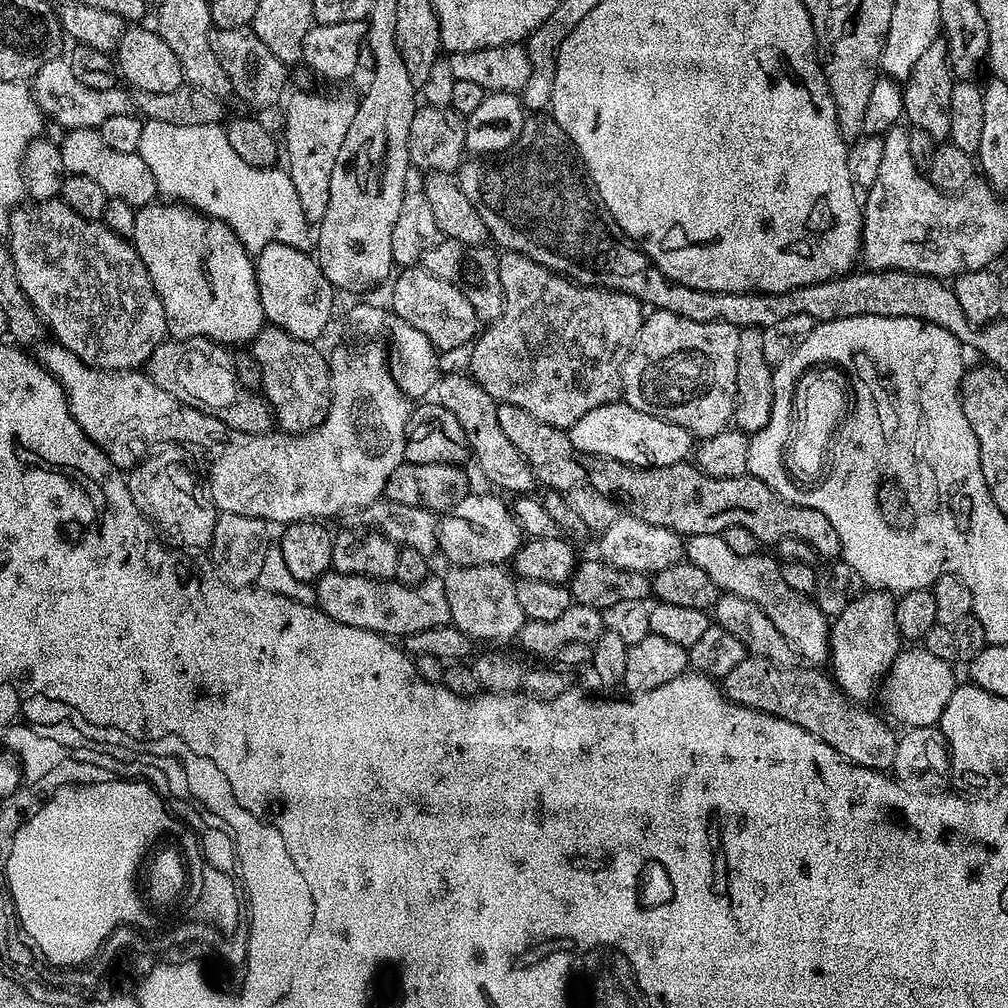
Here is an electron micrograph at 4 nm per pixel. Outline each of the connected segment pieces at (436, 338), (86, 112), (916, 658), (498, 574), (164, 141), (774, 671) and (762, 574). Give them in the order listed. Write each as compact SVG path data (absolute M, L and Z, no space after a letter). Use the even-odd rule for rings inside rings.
M423 266L400 268L391 284L390 308L396 319L410 322L414 330L426 334L426 338L430 338L432 345L441 353L449 354L456 347L475 341L478 335L476 311L474 306L470 306L470 298L462 294L459 286L451 284L446 278L430 274Z
M64 58L46 62L46 66L42 66L42 70L38 70L38 74L32 77L30 91L41 113L51 123L53 120L54 123L61 124L61 129L64 130L73 128L99 130L102 122L106 122L106 118L115 118L117 114L132 112L134 108L134 100L127 87L117 86L110 90L90 90L90 86L78 82L74 70L70 70L68 61Z
M922 646L905 647L897 654L882 685L882 700L884 696L884 704L889 712L887 715L897 725L904 724L905 729L939 725L942 710L946 710L946 702L950 702L950 694L958 686L952 667L949 661L937 658Z
M501 565L452 566L447 570L449 572L443 573L442 579L446 586L446 602L450 602L451 627L462 630L476 642L519 637L526 617L518 603L516 580Z
M144 120L139 154L150 166L161 197L169 196L169 201L187 204L204 216L224 221L248 253L261 252L271 244L305 250L311 249L311 244L313 247L314 232L302 212L289 173L280 166L250 166L230 146L230 138L226 138L220 124L170 126L170 122Z
M755 654L745 655L744 660L722 678L724 695L736 704L753 708L755 712L765 712L802 726L802 730L826 742L851 764L882 773L891 769L898 736L892 733L893 725L887 719L879 720L874 713L867 712L867 707L857 704L836 687L831 675L824 673L823 676L816 669L819 667L779 668L772 662Z
M723 535L689 536L686 540L687 563L698 566L710 574L710 578L720 589L721 593L738 598L746 598L746 602L754 602L774 622L774 630L778 630L780 640L788 643L804 662L827 661L828 637L830 635L830 620L824 611L816 605L815 599L809 598L805 593L798 592L782 582L780 573L781 561L772 556L757 554L750 557L739 557L726 546Z

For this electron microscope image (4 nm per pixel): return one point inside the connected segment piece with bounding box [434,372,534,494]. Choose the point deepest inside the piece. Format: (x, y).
(476, 412)

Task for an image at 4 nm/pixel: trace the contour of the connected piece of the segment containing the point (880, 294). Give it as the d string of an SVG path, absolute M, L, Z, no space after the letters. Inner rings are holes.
M866 270L858 273L851 272L847 276L786 292L736 292L736 320L740 320L740 329L763 330L798 314L812 316L817 323L858 316L916 317L942 326L954 334L963 347L975 353L980 349L980 336L984 336L984 329L969 323L953 289L939 277L906 271Z

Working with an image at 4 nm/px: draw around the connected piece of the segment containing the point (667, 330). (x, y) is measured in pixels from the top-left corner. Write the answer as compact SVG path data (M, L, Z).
M649 311L624 363L623 403L642 410L642 414L654 414L654 418L682 426L693 438L723 432L733 423L736 411L739 333L739 328L722 322L690 322L690 318L678 318L678 314Z

